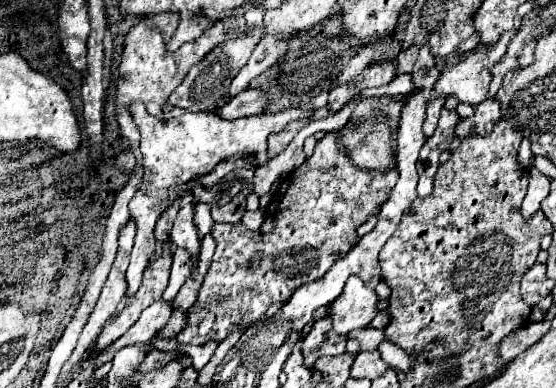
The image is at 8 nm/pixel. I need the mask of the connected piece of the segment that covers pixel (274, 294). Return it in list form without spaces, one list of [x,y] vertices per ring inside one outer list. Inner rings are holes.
[[[343,130],[325,134],[323,140],[317,142],[313,156],[287,174],[287,180],[281,180],[259,230],[251,232],[241,224],[213,224],[209,234],[215,238],[217,248],[197,300],[185,314],[187,326],[177,336],[179,344],[203,346],[209,340],[221,342],[233,330],[247,330],[249,326],[259,324],[269,306],[288,301],[303,280],[321,278],[343,252],[355,246],[357,228],[387,202],[399,172],[397,168],[385,174],[357,170],[351,164],[351,158],[337,148],[335,138],[341,134]],[[255,256],[261,256],[261,262],[257,270],[251,270],[249,262]],[[283,272],[287,272],[287,283],[279,281]],[[209,312],[215,312],[217,320],[213,330],[201,338],[197,326]]]

